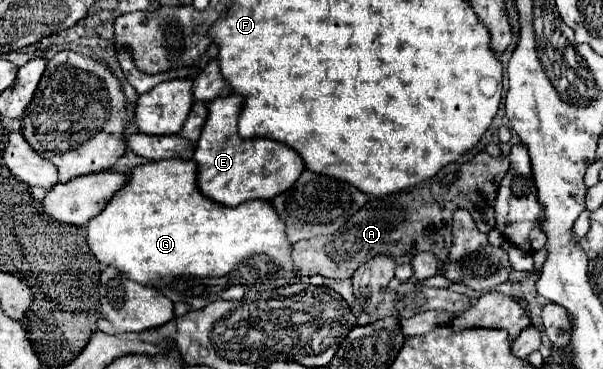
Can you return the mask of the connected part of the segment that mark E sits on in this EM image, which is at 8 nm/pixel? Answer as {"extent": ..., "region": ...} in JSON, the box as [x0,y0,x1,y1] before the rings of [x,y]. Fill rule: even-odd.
{"extent":[193,93,305,207],"region":[[[231,93],[225,97],[215,97],[211,101],[209,117],[205,129],[201,131],[193,155],[195,163],[199,165],[197,183],[201,193],[221,205],[231,205],[231,207],[249,199],[269,201],[285,193],[285,189],[289,189],[305,169],[301,155],[285,143],[263,137],[253,137],[253,139],[239,137],[237,121],[243,107],[241,99],[243,97],[239,93]]]}

